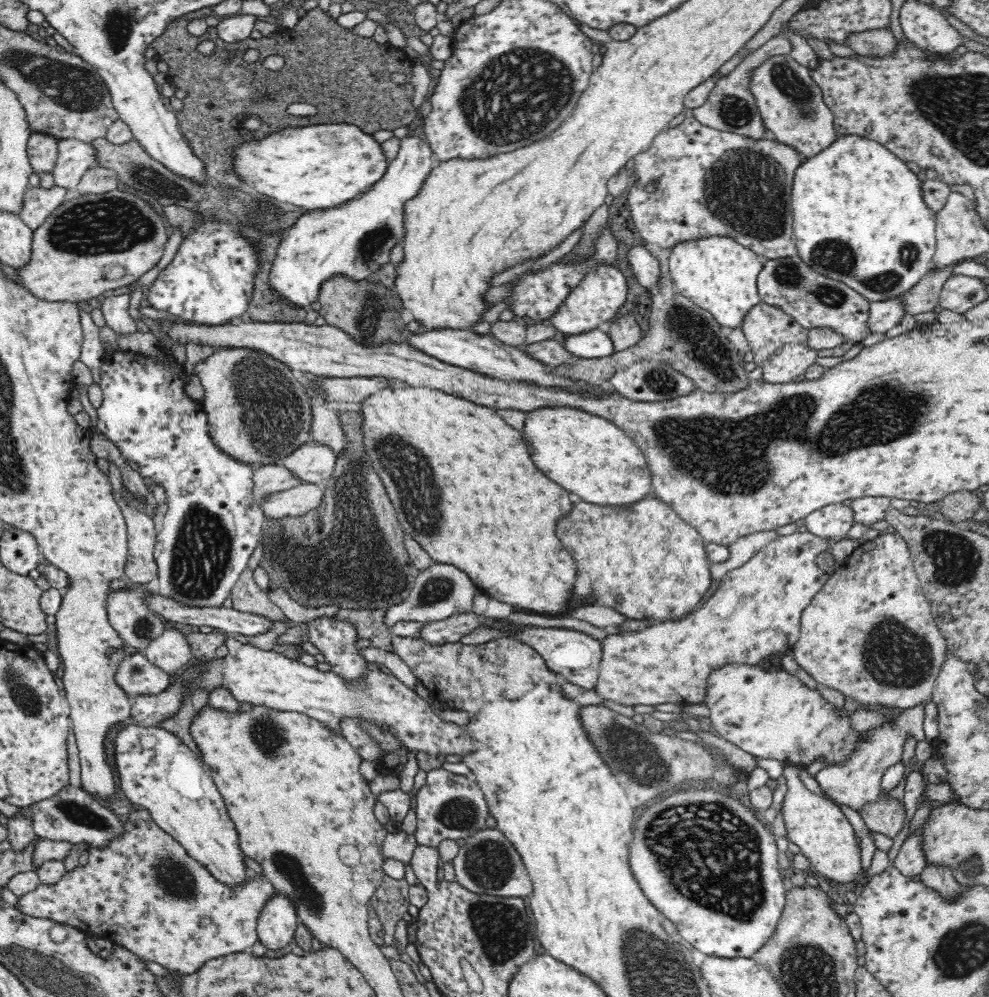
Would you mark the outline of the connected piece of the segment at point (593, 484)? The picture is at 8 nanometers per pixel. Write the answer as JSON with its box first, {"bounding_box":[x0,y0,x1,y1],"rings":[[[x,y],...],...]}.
{"bounding_box":[523,407,652,507],"rings":[[[548,407],[527,413],[523,438],[534,464],[556,484],[592,504],[624,507],[652,495],[644,454],[614,423],[572,407]]]}

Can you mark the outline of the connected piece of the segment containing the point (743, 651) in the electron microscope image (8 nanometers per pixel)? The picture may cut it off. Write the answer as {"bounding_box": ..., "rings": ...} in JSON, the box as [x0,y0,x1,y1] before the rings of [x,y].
{"bounding_box":[595,531,831,708],"rings":[[[808,531],[778,535],[776,540],[752,556],[749,562],[727,572],[715,593],[696,612],[689,614],[686,620],[660,621],[662,624],[652,624],[640,632],[608,630],[606,636],[598,640],[602,647],[602,658],[595,691],[606,701],[631,708],[666,703],[680,706],[706,704],[706,688],[712,671],[736,663],[756,666],[765,658],[781,657],[793,648],[800,636],[803,610],[828,582],[829,575],[819,570],[817,558],[824,550],[830,551],[831,544],[829,538]]]}

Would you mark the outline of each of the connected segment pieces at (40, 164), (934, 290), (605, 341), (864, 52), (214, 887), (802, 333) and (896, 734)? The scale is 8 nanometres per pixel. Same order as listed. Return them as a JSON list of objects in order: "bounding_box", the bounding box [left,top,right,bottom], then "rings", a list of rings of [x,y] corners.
[{"bounding_box":[26,133,59,175],"rings":[[[42,133],[30,134],[26,142],[26,155],[30,161],[32,173],[38,175],[52,172],[59,155],[56,139]]]},{"bounding_box":[903,267,952,314],"rings":[[[952,267],[926,273],[918,284],[903,293],[905,309],[908,314],[932,311],[939,305],[939,296],[944,283],[951,277]]]},{"bounding_box":[564,329,614,359],"rings":[[[600,329],[566,337],[564,349],[578,359],[608,357],[614,352],[612,339]]]},{"bounding_box":[847,28,898,58],"rings":[[[890,28],[850,35],[847,44],[858,55],[872,58],[893,57],[898,46]]]},{"bounding_box":[18,808,277,975],"rings":[[[133,808],[125,822],[125,831],[120,838],[109,842],[103,849],[88,847],[88,863],[83,868],[76,867],[70,873],[64,873],[64,876],[53,885],[38,885],[32,892],[20,897],[18,910],[35,918],[44,918],[55,921],[58,925],[70,925],[79,929],[86,935],[92,935],[103,939],[110,939],[115,945],[126,948],[142,959],[158,963],[160,966],[176,973],[192,975],[196,973],[208,960],[217,959],[229,954],[250,952],[252,946],[259,940],[257,932],[257,923],[263,910],[268,903],[268,898],[277,892],[272,883],[264,882],[259,875],[253,873],[252,878],[242,886],[230,887],[224,883],[218,882],[208,870],[204,869],[196,859],[192,858],[188,851],[171,835],[168,831],[162,830],[158,826],[152,815],[144,808]]]},{"bounding_box":[740,301,808,365],"rings":[[[760,301],[742,318],[740,328],[747,338],[753,361],[760,365],[780,346],[807,342],[808,329],[780,307]]]},{"bounding_box":[815,699,931,810],"rings":[[[931,699],[914,706],[910,709],[902,709],[896,718],[888,720],[876,728],[858,733],[856,748],[850,752],[848,758],[844,758],[838,764],[828,765],[815,774],[816,780],[820,782],[822,790],[842,804],[852,806],[854,810],[862,808],[866,802],[872,802],[880,796],[880,784],[884,772],[896,764],[902,758],[904,742],[909,736],[914,737],[917,741],[924,738],[922,724],[925,717],[925,708],[930,704]]]}]

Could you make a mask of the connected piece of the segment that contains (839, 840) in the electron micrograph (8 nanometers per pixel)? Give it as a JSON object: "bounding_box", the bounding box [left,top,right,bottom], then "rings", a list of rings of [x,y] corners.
{"bounding_box":[777,764,862,883],"rings":[[[791,764],[785,765],[783,775],[788,789],[777,807],[784,820],[787,840],[800,847],[800,854],[807,857],[819,876],[842,883],[854,880],[862,872],[860,847],[856,845],[854,829],[842,810],[830,800],[806,789],[798,779],[796,767]]]}

